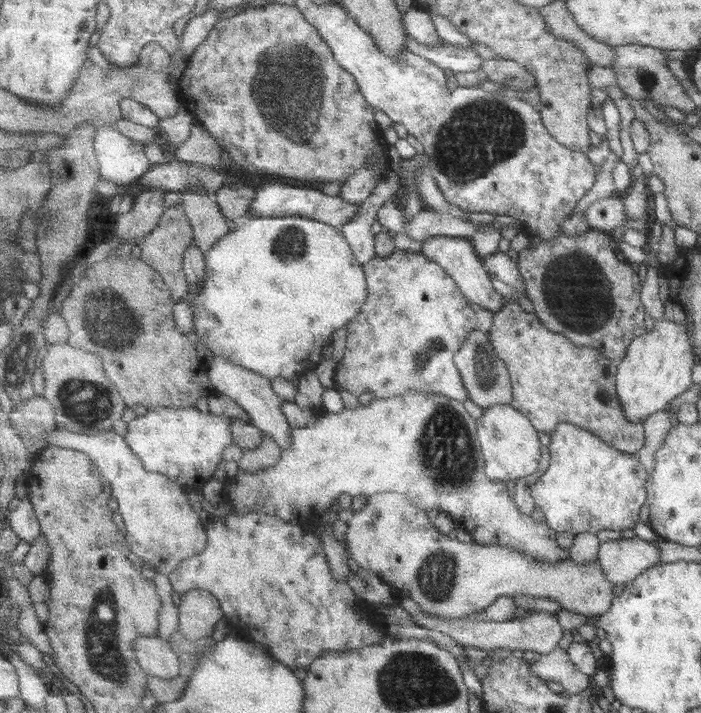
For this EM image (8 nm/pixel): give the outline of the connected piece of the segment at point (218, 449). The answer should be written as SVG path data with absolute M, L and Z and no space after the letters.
M195 406L149 409L129 422L129 433L124 438L148 471L165 474L183 486L204 484L214 478L225 450L234 443L233 422L225 416L203 414Z

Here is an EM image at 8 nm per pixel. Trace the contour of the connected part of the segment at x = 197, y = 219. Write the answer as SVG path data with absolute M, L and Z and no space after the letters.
M195 188L181 193L185 213L194 228L194 242L207 256L214 244L229 234L228 219L225 218L219 204L207 196L207 190Z

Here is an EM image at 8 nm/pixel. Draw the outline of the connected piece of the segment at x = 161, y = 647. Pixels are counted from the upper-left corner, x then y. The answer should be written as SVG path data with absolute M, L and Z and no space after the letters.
M156 636L137 637L136 658L148 674L163 679L179 676L179 654L171 641Z

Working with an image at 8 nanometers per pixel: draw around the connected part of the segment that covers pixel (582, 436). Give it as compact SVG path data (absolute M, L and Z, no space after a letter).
M567 422L557 425L550 435L549 461L543 474L532 488L533 502L543 513L543 522L554 531L571 531L573 534L590 532L594 535L601 529L620 531L631 529L638 522L639 509L645 504L645 481L648 474L633 454L614 450L604 444L587 429Z

